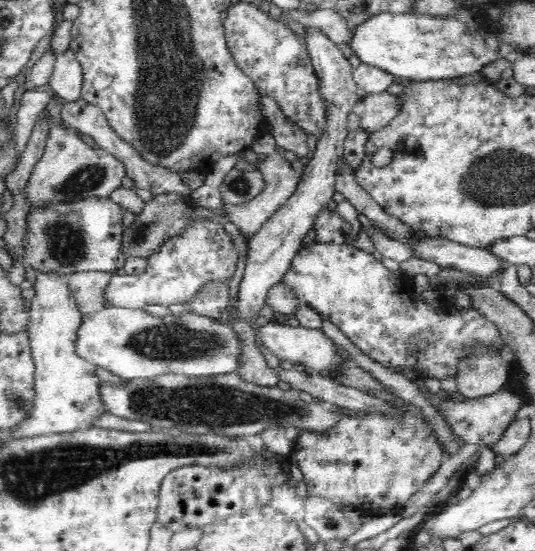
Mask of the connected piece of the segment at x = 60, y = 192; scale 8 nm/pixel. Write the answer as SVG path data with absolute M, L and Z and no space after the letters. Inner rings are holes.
M54 95L45 107L55 123L50 125L44 155L31 171L28 184L24 189L27 205L37 207L37 205L59 204L91 197L109 197L113 191L122 188L121 181L127 170L125 164L102 148L89 147L81 138L65 129L61 116L63 102L62 97Z

